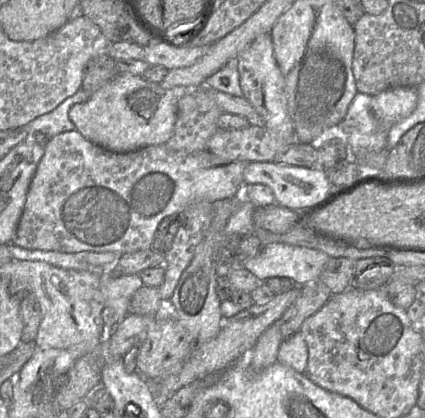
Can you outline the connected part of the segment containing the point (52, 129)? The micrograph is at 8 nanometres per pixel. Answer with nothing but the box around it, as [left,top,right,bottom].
[23,90,89,140]

